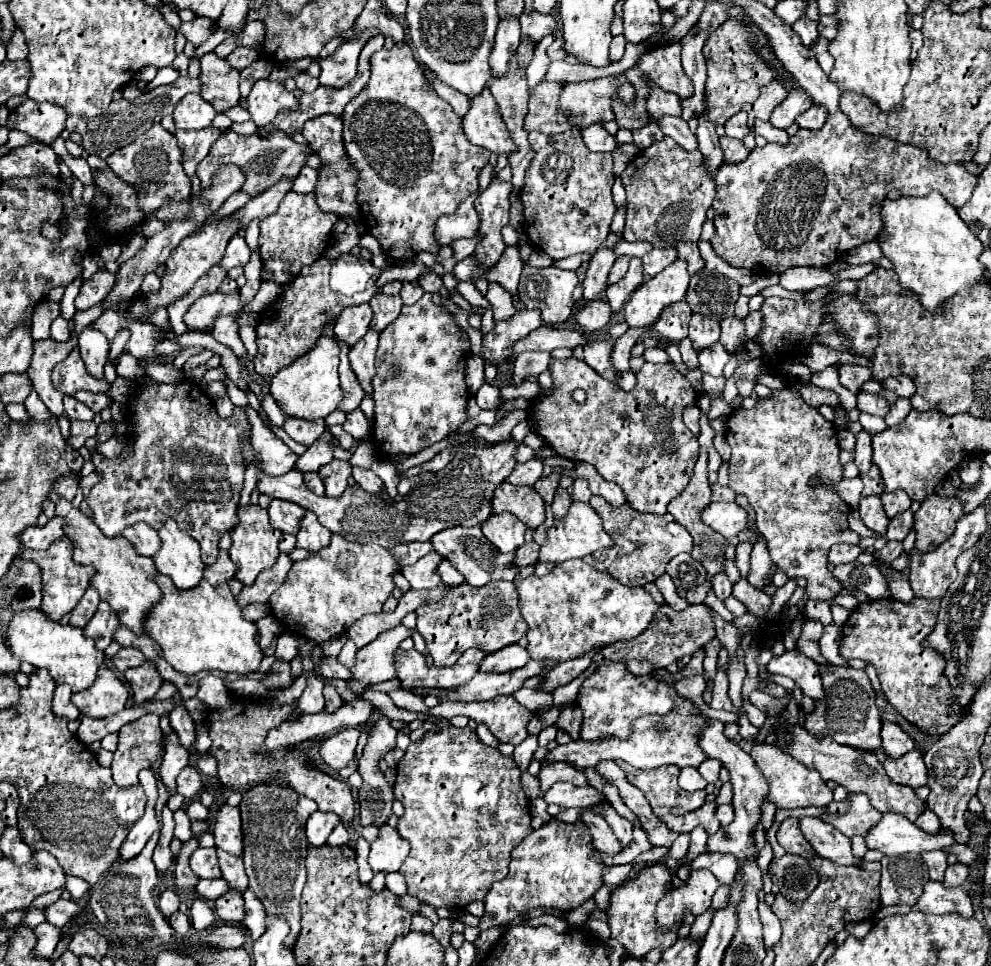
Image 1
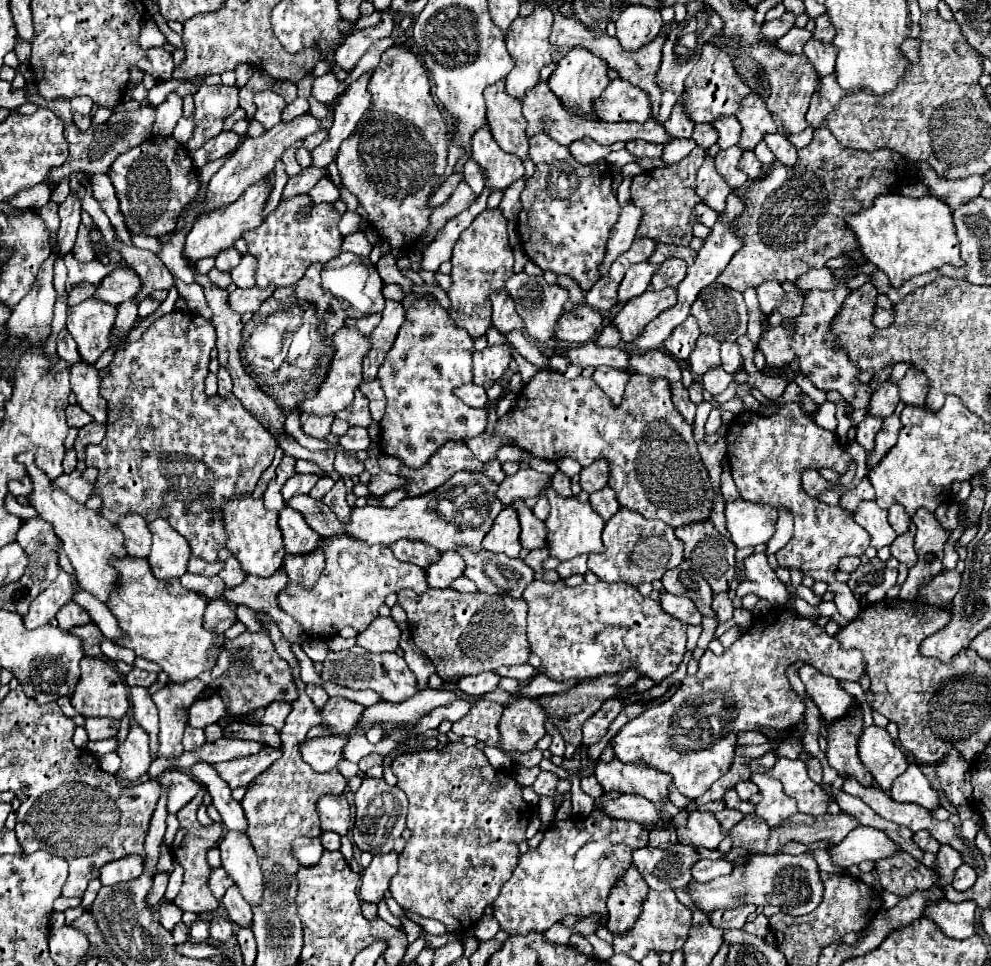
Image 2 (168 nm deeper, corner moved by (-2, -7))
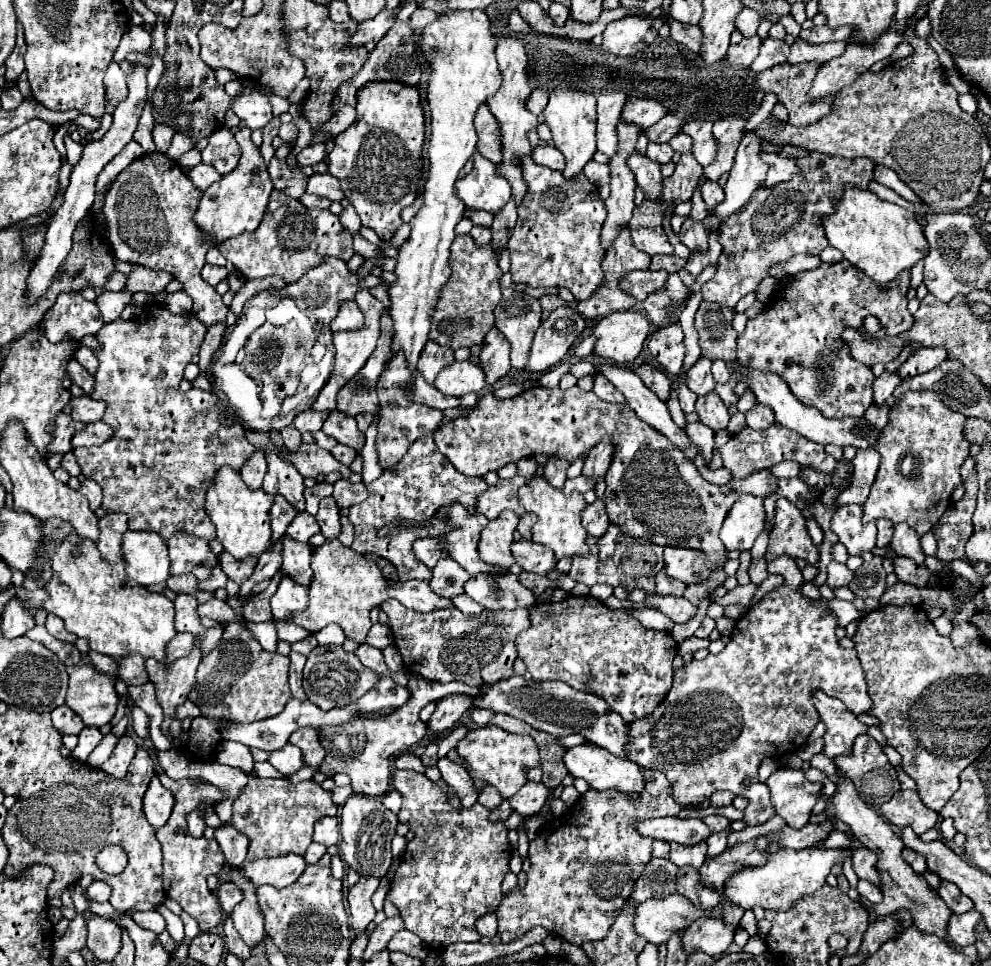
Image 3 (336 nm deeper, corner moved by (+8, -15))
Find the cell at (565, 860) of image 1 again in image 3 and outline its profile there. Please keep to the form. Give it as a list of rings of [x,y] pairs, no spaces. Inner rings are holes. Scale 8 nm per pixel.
[[[643,771],[645,791],[637,803],[629,803],[629,795],[617,791],[589,789],[579,797],[579,801],[585,801],[585,821],[583,817],[569,823],[561,821],[561,825],[553,827],[545,837],[539,835],[531,841],[531,869],[527,873],[527,883],[523,887],[517,885],[503,895],[495,911],[501,943],[521,939],[537,925],[575,945],[597,941],[607,935],[623,903],[631,897],[641,867],[651,859],[653,841],[641,836],[633,825],[651,817],[677,815],[683,809],[675,803],[665,775],[649,773],[653,771]]]

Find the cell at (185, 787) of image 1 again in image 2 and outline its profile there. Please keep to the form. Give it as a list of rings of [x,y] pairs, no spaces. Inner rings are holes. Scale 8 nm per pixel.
[[[165,769],[157,781],[167,787],[167,813],[177,813],[183,805],[187,805],[195,793],[199,791],[201,783],[197,783],[191,775],[181,771]]]

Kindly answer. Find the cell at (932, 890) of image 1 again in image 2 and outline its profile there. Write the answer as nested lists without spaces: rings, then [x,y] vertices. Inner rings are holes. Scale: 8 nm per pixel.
[[[939,901],[927,907],[925,917],[935,921],[939,929],[951,939],[967,939],[975,933],[975,903]]]

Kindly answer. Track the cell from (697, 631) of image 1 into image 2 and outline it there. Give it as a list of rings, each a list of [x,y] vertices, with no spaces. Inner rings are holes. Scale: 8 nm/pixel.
[[[627,671],[623,675],[613,675],[613,677],[599,677],[599,681],[585,681],[585,683],[577,683],[573,689],[569,689],[563,695],[547,695],[539,699],[539,705],[545,711],[545,719],[551,721],[555,725],[555,729],[563,735],[565,739],[565,759],[573,759],[575,751],[581,747],[581,725],[595,715],[595,711],[599,711],[599,707],[603,705],[603,699],[611,699],[617,695],[617,687],[631,687],[635,685],[635,681],[639,679],[639,675],[635,671]]]

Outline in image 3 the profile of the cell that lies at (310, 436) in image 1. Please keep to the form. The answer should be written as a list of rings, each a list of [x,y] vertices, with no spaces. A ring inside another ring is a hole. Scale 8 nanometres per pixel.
[[[303,411],[303,413],[299,413],[299,415],[295,417],[293,425],[295,425],[295,429],[297,429],[301,435],[305,435],[305,433],[315,433],[315,431],[319,431],[319,429],[323,427],[327,415],[329,415],[329,413]]]

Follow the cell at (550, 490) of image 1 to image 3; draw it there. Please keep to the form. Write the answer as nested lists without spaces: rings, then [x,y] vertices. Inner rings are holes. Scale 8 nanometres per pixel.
[[[525,513],[525,515],[519,519],[517,529],[519,529],[519,533],[521,533],[523,539],[531,539],[531,527],[535,525],[535,519],[537,519],[537,515],[533,515],[533,513]]]

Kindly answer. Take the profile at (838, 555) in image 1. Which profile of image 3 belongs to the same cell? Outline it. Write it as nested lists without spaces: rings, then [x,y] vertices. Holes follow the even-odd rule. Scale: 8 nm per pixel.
[[[831,561],[829,567],[829,577],[827,577],[827,585],[829,587],[841,587],[841,585],[849,585],[851,579],[853,579],[853,571],[843,565],[843,563],[837,563],[837,561]]]

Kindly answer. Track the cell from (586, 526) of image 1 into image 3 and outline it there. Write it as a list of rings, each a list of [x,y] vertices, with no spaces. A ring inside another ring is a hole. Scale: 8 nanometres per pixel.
[[[535,477],[525,487],[519,489],[519,503],[525,507],[525,511],[533,511],[537,515],[537,523],[533,525],[533,541],[553,549],[555,559],[589,555],[589,545],[587,545],[589,533],[581,525],[581,513],[587,505],[583,495],[565,497],[561,491],[553,491],[553,487],[545,483],[545,479]]]

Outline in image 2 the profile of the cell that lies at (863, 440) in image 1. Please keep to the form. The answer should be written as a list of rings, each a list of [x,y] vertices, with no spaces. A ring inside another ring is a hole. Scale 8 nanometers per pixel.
[[[867,415],[859,425],[857,425],[857,443],[861,447],[865,447],[865,451],[871,451],[873,449],[873,443],[875,443],[875,435],[877,431],[881,429],[883,425],[883,419],[875,417],[875,415]]]

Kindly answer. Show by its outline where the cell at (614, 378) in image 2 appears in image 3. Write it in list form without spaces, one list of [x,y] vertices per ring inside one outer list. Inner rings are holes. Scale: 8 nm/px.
[[[595,375],[595,385],[593,385],[593,393],[609,403],[625,403],[625,397],[603,377],[603,375]]]

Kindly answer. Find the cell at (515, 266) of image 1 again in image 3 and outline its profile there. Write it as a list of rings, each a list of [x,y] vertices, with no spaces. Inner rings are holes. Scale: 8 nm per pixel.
[[[493,327],[483,343],[483,351],[479,355],[481,367],[487,375],[487,383],[493,385],[499,377],[509,373],[511,363],[509,363],[509,341],[497,327]]]

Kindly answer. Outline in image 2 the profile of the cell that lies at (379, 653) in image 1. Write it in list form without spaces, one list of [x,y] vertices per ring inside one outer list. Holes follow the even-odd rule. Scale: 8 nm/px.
[[[331,697],[327,701],[327,707],[319,709],[323,723],[313,727],[309,731],[309,737],[343,737],[349,739],[351,731],[355,729],[355,725],[359,723],[361,713],[365,711],[363,705],[355,703],[355,701],[347,701],[343,697]]]

